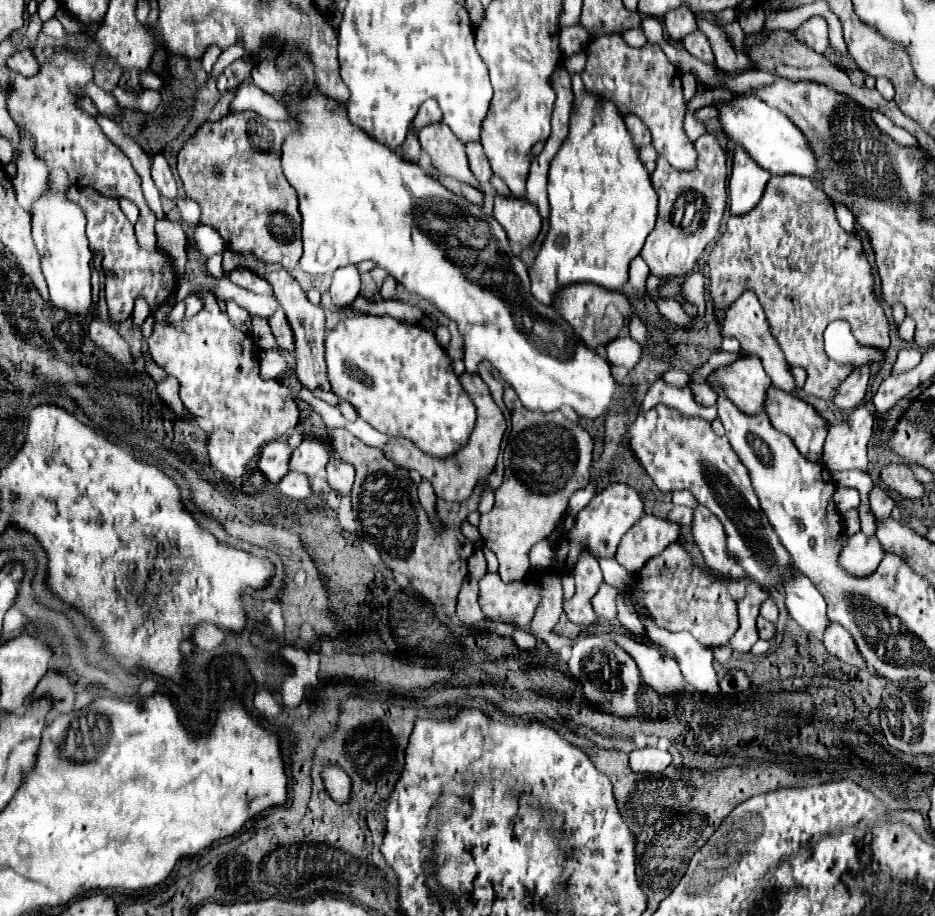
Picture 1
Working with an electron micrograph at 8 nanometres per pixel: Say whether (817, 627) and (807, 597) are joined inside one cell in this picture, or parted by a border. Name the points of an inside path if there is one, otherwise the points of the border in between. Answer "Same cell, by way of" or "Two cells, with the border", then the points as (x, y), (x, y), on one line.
Same cell, by way of (812, 611)

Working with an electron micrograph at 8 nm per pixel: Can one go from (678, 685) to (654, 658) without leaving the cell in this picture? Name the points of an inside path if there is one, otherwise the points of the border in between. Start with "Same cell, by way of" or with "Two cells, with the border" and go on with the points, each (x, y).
Same cell, by way of (658, 666)

